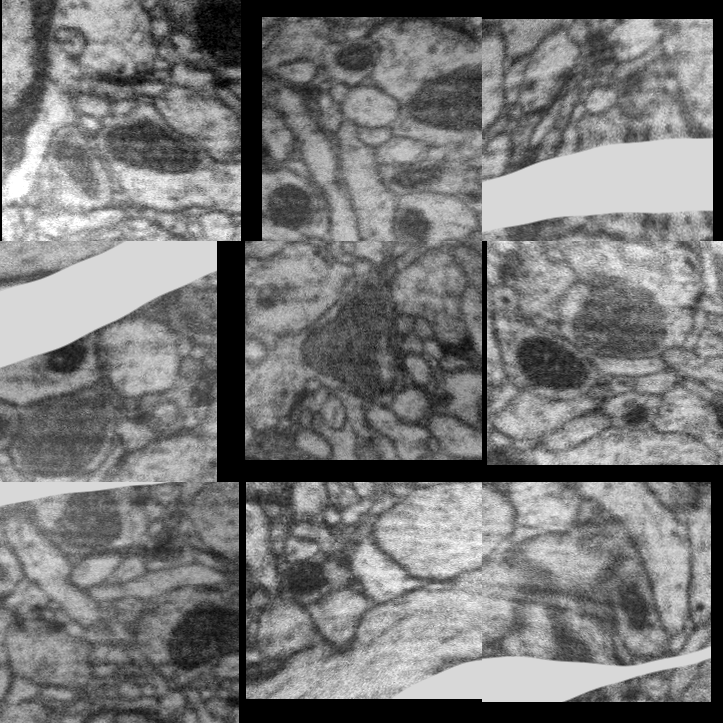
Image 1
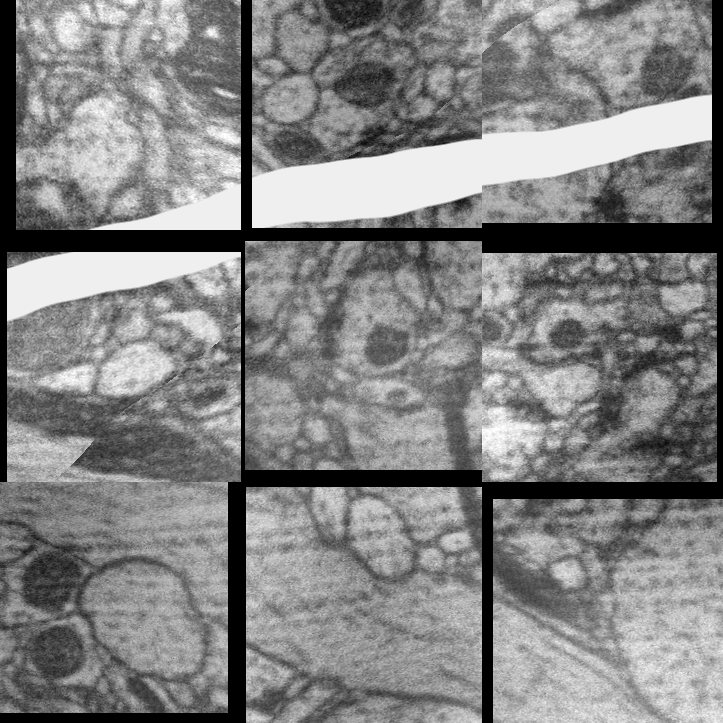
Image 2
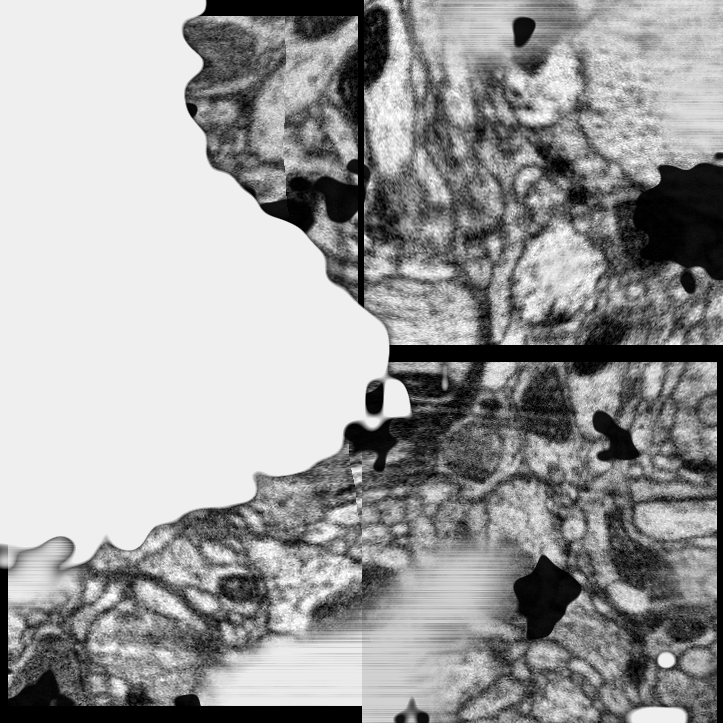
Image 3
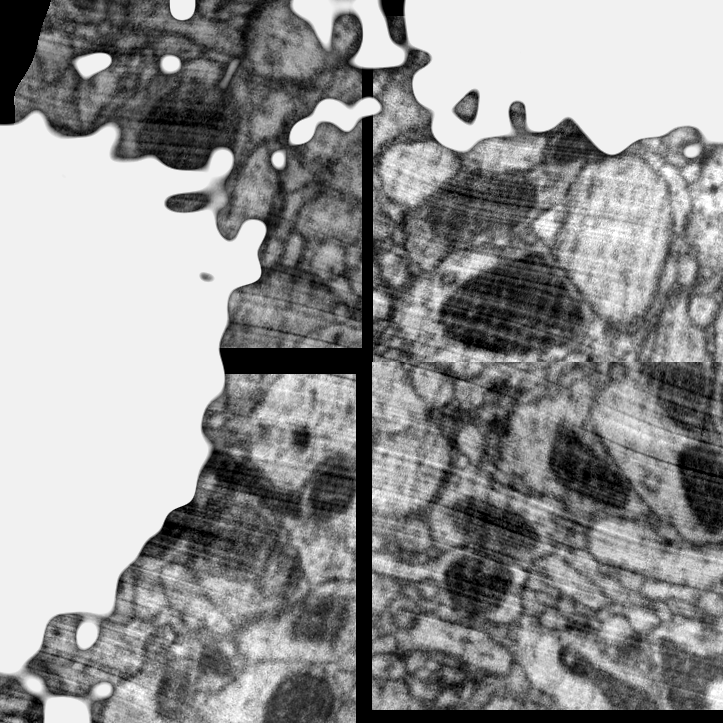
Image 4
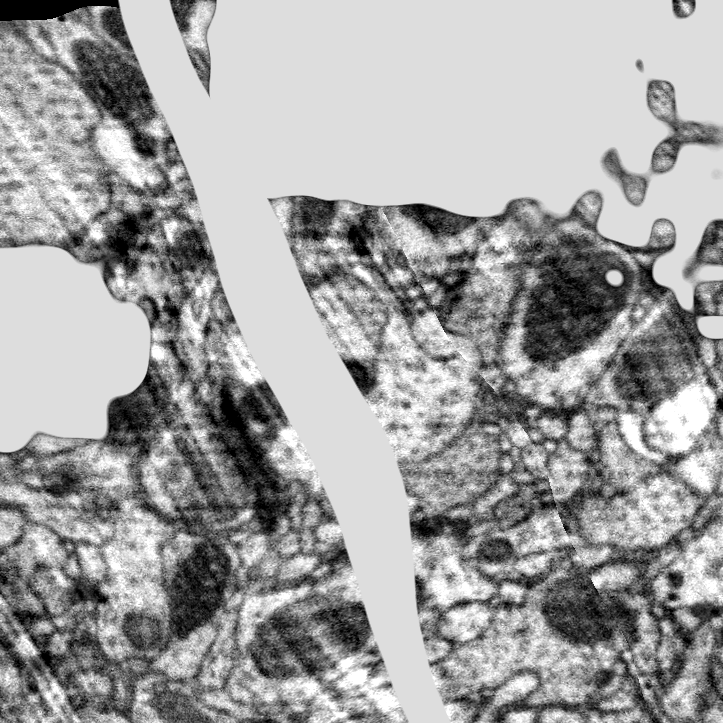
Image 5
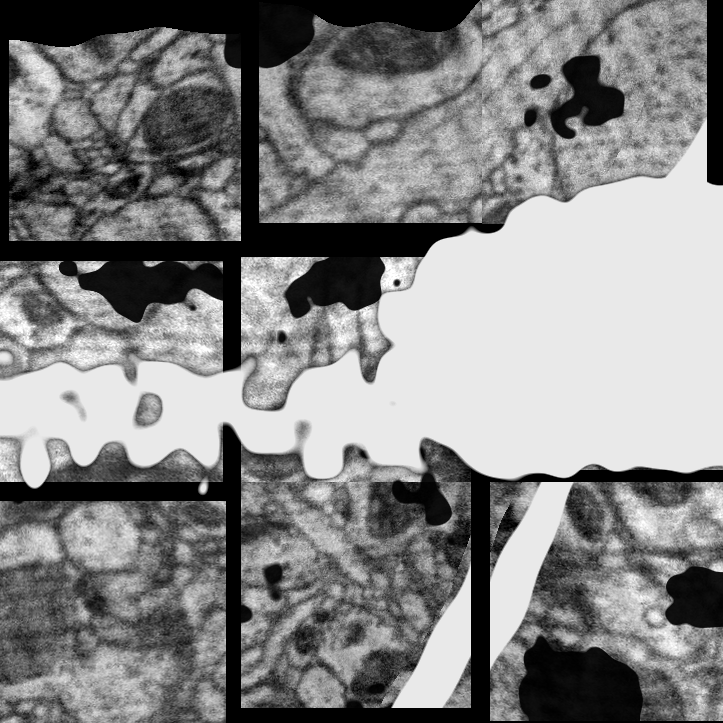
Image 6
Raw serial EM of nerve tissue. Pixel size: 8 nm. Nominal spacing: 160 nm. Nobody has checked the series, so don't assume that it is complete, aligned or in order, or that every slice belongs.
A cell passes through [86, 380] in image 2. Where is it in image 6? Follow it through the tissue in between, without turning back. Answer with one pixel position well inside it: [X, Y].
[17, 547]

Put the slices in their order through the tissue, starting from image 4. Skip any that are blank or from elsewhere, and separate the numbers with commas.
4, 5, 3, 1, 6, 2

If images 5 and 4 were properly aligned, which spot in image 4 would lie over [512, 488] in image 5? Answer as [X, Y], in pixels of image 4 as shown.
[278, 261]

